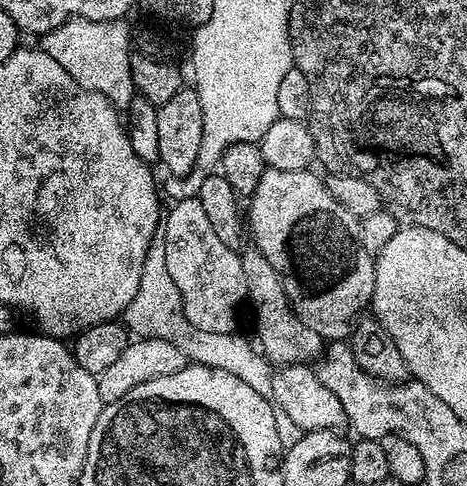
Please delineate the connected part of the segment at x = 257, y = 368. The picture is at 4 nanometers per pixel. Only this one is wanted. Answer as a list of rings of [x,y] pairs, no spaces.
[[[154,244],[149,247],[147,260],[143,260],[143,276],[139,284],[139,292],[135,292],[135,300],[126,308],[123,325],[130,335],[137,338],[158,338],[175,344],[190,363],[199,366],[219,368],[223,372],[231,372],[231,376],[239,376],[243,384],[255,388],[255,392],[269,394],[271,370],[263,364],[263,355],[252,341],[249,342],[241,332],[224,334],[223,332],[203,332],[203,328],[195,328],[181,313],[181,297],[179,288],[175,288],[175,280],[167,272],[167,256],[165,247]]]

